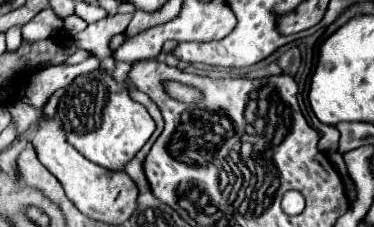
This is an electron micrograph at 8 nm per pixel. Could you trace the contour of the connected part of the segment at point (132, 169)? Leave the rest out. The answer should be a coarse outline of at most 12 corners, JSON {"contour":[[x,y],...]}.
{"contour":[[144,152],[126,164],[126,174],[140,190],[150,190],[142,170]]}

